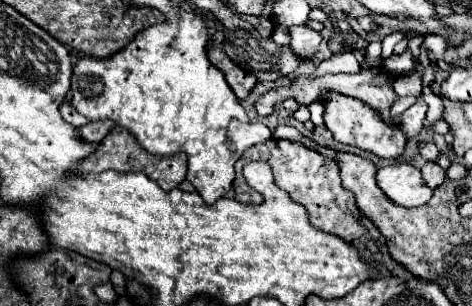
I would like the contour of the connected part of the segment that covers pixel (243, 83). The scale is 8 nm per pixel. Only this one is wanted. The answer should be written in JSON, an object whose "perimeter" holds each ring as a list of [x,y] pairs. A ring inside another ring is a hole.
{"perimeter":[[[211,47],[209,61],[225,75],[225,79],[227,79],[229,87],[233,89],[233,93],[237,95],[237,99],[245,99],[249,95],[249,91],[253,89],[253,85],[257,83],[257,79],[253,79],[253,75],[241,71],[241,67],[237,67],[221,49]]]}

